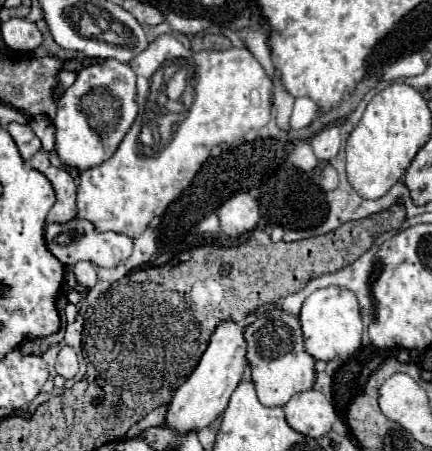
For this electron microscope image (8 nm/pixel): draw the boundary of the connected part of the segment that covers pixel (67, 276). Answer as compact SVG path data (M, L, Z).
M68 265L68 267L64 267L64 275L62 275L62 291L64 291L64 293L78 291L80 295L86 295L90 289L88 289L88 287L84 287L84 285L80 285L80 283L76 281L74 267L72 267L72 265Z

